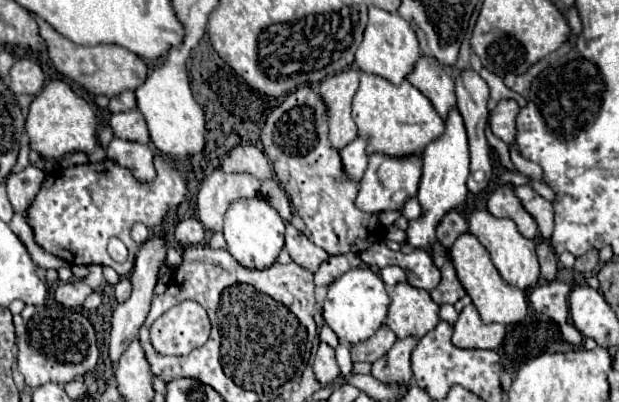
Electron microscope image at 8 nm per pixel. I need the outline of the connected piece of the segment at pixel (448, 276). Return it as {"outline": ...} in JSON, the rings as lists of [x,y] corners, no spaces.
{"outline":[[[446,261],[446,265],[440,269],[440,273],[442,273],[442,281],[440,281],[440,285],[430,293],[430,297],[432,297],[432,301],[438,303],[438,305],[446,305],[446,303],[454,305],[458,299],[462,299],[462,297],[466,295],[466,291],[464,291],[464,287],[460,285],[460,281],[458,281],[458,277],[456,277],[456,271],[454,271],[454,267],[452,267],[450,261]]]}

